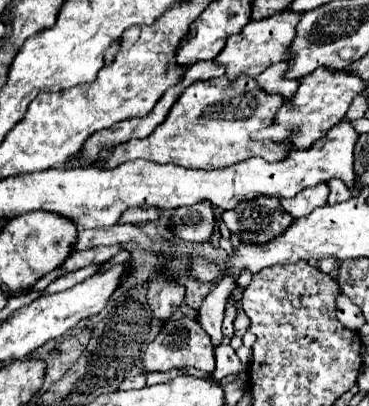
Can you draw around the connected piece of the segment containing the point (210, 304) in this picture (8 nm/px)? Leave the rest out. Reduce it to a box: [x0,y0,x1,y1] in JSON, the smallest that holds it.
[198,277,234,347]

